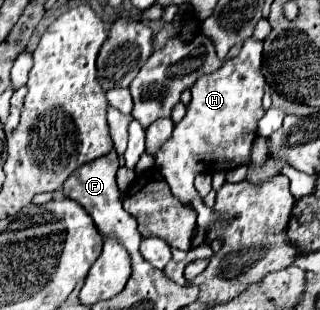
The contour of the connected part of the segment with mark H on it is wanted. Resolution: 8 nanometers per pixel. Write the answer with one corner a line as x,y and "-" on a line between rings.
249,37
243,41
239,55
227,59
217,71
197,79
197,83
191,87
191,105
187,107
185,117
175,125
171,139
167,139
165,147
161,147
161,151
155,155
155,163
169,183
171,193
197,213
197,227
205,233
209,233
213,227
225,227
229,221
213,207
203,203
193,185
193,177
197,173
213,175
215,171
229,171
247,161
251,143
257,137
257,121
265,115
261,105
265,89
261,53
263,43
255,37

